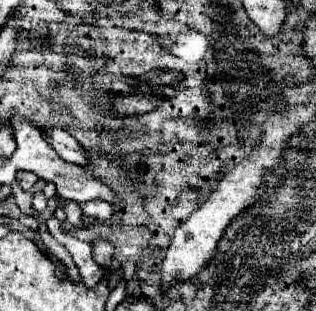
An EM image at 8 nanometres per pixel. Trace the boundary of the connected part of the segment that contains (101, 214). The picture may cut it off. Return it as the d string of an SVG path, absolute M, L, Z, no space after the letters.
M88 201L82 207L82 213L84 215L90 215L90 217L96 217L96 219L110 219L114 215L114 207L106 201Z

